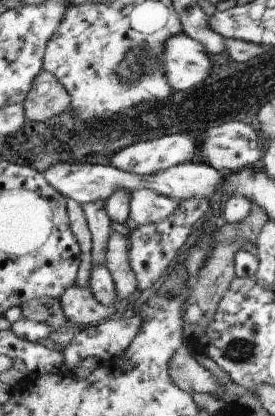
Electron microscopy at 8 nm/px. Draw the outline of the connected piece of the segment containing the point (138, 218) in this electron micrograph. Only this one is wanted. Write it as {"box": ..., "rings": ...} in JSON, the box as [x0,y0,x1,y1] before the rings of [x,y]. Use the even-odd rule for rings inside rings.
{"box":[126,189,180,228],"rings":[[[136,189],[131,193],[131,214],[126,228],[160,223],[180,207],[180,200],[156,193],[154,189]]]}

